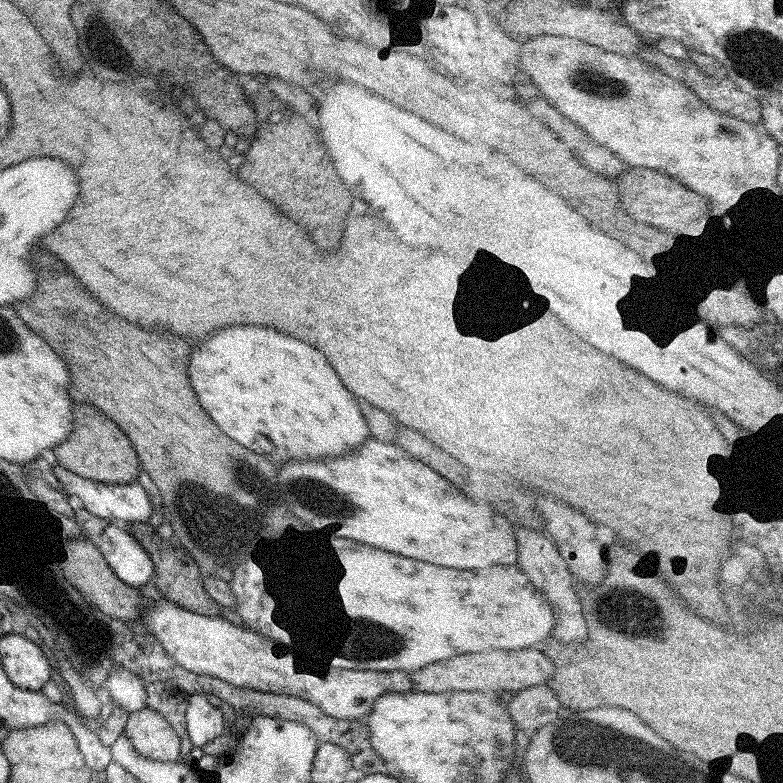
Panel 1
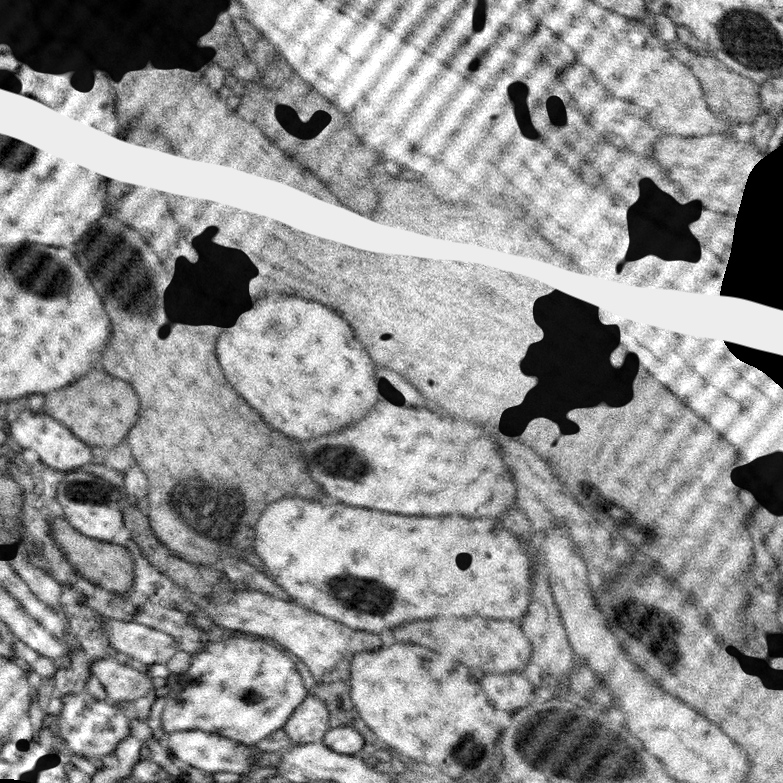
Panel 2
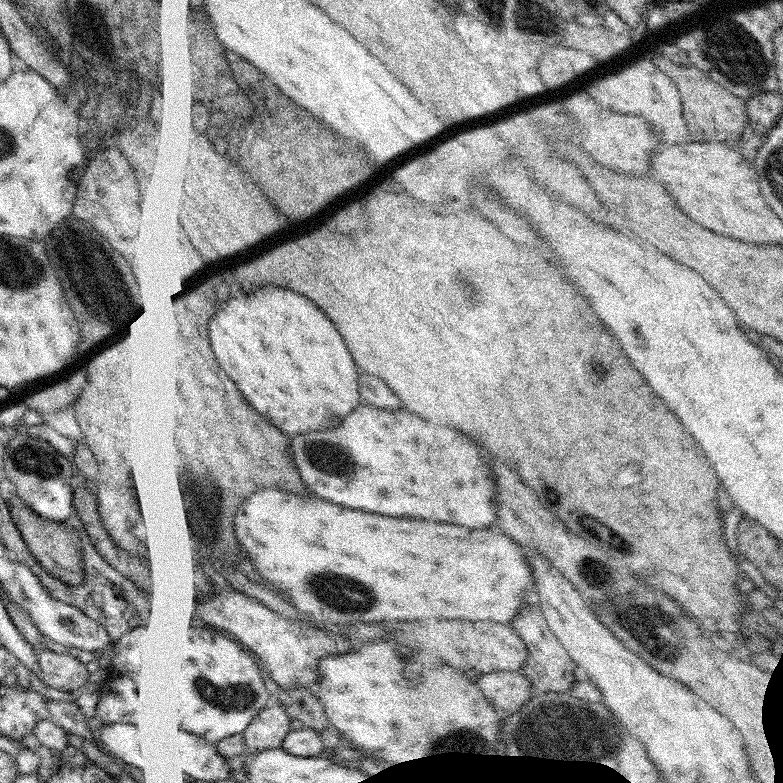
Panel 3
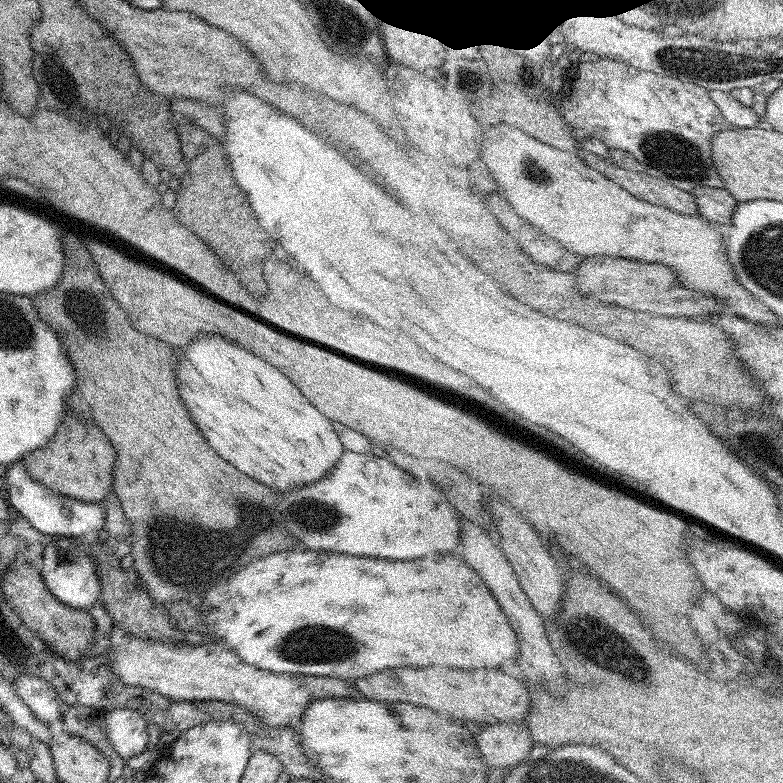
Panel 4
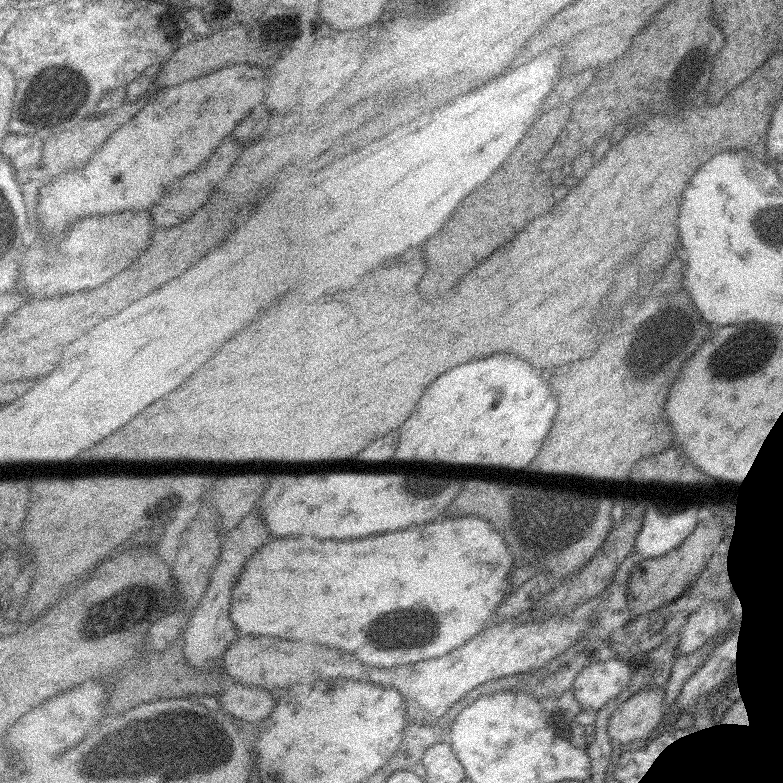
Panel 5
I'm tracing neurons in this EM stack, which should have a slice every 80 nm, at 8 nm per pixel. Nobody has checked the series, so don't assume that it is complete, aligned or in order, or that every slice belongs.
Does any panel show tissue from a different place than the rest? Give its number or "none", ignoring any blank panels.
none

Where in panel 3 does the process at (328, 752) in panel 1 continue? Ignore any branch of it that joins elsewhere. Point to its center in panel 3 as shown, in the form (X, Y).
(266, 731)

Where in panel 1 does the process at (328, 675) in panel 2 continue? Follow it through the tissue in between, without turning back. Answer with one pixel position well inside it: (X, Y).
(214, 646)

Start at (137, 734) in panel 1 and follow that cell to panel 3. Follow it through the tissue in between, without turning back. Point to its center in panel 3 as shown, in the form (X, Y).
(62, 671)

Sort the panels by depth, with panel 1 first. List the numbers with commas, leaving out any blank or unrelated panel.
1, 4, 5, 2, 3

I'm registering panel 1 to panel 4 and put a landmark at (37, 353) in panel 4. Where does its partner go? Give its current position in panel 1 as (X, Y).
(35, 358)

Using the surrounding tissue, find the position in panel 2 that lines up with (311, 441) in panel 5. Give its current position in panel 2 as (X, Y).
(459, 371)

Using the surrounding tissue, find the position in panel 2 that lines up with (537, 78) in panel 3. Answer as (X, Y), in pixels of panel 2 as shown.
(528, 13)

